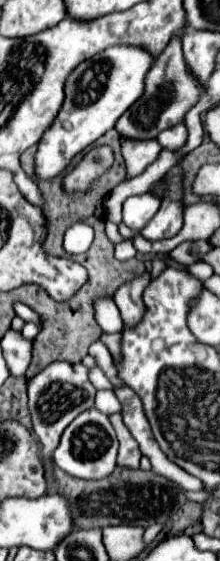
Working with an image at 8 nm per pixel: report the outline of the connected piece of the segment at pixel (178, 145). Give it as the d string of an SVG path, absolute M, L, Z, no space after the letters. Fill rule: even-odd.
M178 123L178 125L172 125L168 127L166 131L162 131L158 135L158 143L168 149L168 151L180 151L184 145L186 145L186 139L188 139L188 131L186 131L186 125L184 123Z

